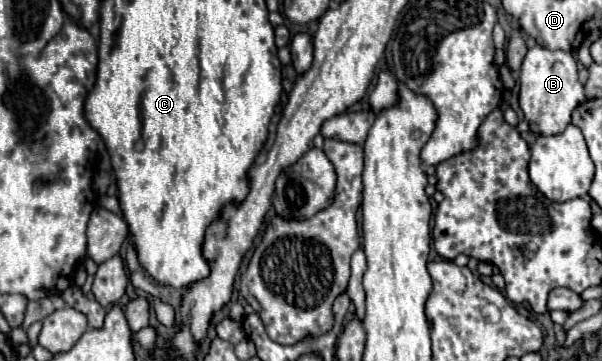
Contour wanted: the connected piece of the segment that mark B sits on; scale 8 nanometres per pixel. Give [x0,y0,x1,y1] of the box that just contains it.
[518,45,586,135]

